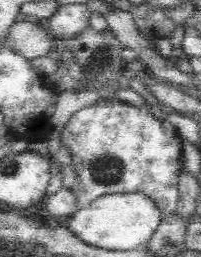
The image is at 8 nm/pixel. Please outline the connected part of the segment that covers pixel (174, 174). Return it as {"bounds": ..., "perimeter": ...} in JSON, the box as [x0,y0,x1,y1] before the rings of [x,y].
{"bounds":[59,98,183,215],"perimeter":[[[103,98],[68,118],[59,133],[59,147],[71,152],[71,164],[75,172],[75,184],[71,187],[77,210],[84,209],[99,197],[111,194],[141,193],[147,197],[161,215],[176,211],[181,179],[183,142],[178,129],[167,120],[158,120],[145,107],[137,107],[116,98]]]}

